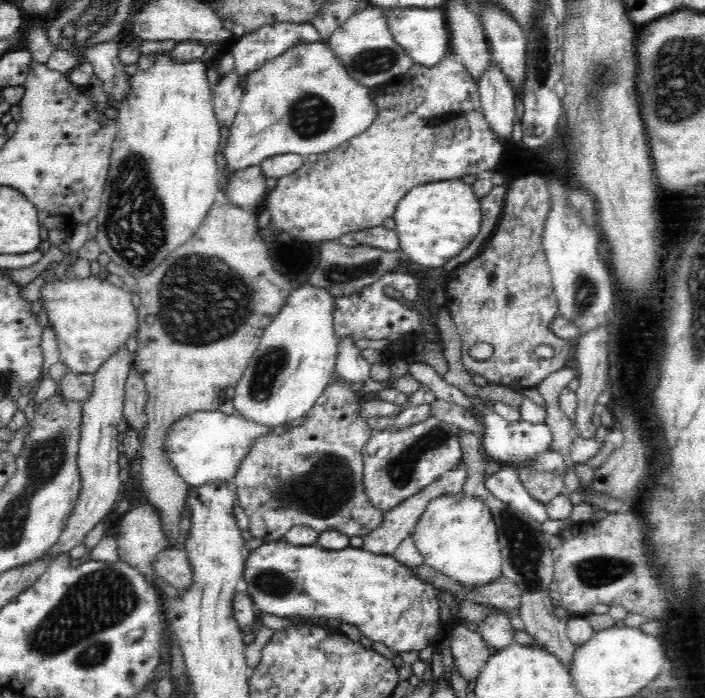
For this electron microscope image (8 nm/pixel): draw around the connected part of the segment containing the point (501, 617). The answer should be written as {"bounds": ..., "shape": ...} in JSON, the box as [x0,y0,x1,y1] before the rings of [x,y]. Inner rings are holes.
{"bounds":[478,612,514,650],"shape":[[[503,612],[496,614],[488,614],[484,621],[478,625],[479,634],[486,644],[494,647],[496,650],[508,648],[510,644],[514,644],[513,633],[514,627],[510,624],[510,616]]]}

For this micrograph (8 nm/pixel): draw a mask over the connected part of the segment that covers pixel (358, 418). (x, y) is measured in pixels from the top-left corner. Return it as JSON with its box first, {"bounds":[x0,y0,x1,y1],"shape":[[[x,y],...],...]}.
{"bounds":[235,378,384,543],"shape":[[[342,378],[330,380],[304,416],[300,426],[284,430],[280,434],[256,437],[249,444],[249,451],[238,465],[235,478],[238,504],[249,518],[248,531],[253,538],[262,538],[264,543],[282,541],[285,534],[296,525],[305,525],[317,531],[337,530],[346,536],[366,536],[383,523],[384,513],[369,503],[363,485],[363,456],[361,449],[368,442],[373,430],[358,410],[354,410],[352,381]]]}

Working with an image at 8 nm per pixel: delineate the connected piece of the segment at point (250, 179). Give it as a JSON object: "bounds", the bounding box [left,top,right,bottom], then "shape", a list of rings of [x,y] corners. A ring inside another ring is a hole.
{"bounds":[226,166,266,212],"shape":[[[259,166],[226,175],[226,196],[236,206],[257,212],[266,195],[266,177]]]}

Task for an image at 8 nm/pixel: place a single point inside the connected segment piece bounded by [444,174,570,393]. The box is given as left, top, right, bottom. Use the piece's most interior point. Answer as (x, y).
(505, 297)

